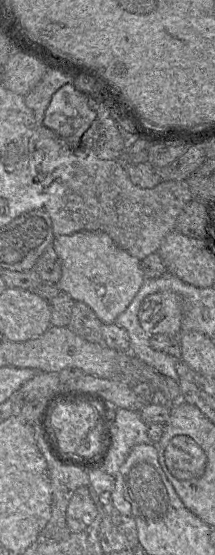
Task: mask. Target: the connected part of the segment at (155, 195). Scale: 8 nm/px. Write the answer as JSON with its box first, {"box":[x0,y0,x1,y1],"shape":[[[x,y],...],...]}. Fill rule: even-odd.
{"box":[44,127,193,260],"shape":[[[98,127],[90,137],[75,143],[73,155],[66,162],[66,168],[60,169],[59,177],[48,178],[46,186],[58,190],[54,206],[44,204],[53,227],[54,236],[69,235],[77,231],[101,230],[109,234],[114,242],[131,255],[142,260],[153,252],[158,252],[165,236],[176,229],[176,220],[183,208],[193,200],[186,180],[161,181],[153,188],[141,188],[134,184],[127,171],[116,161],[100,159],[96,155]]]}

